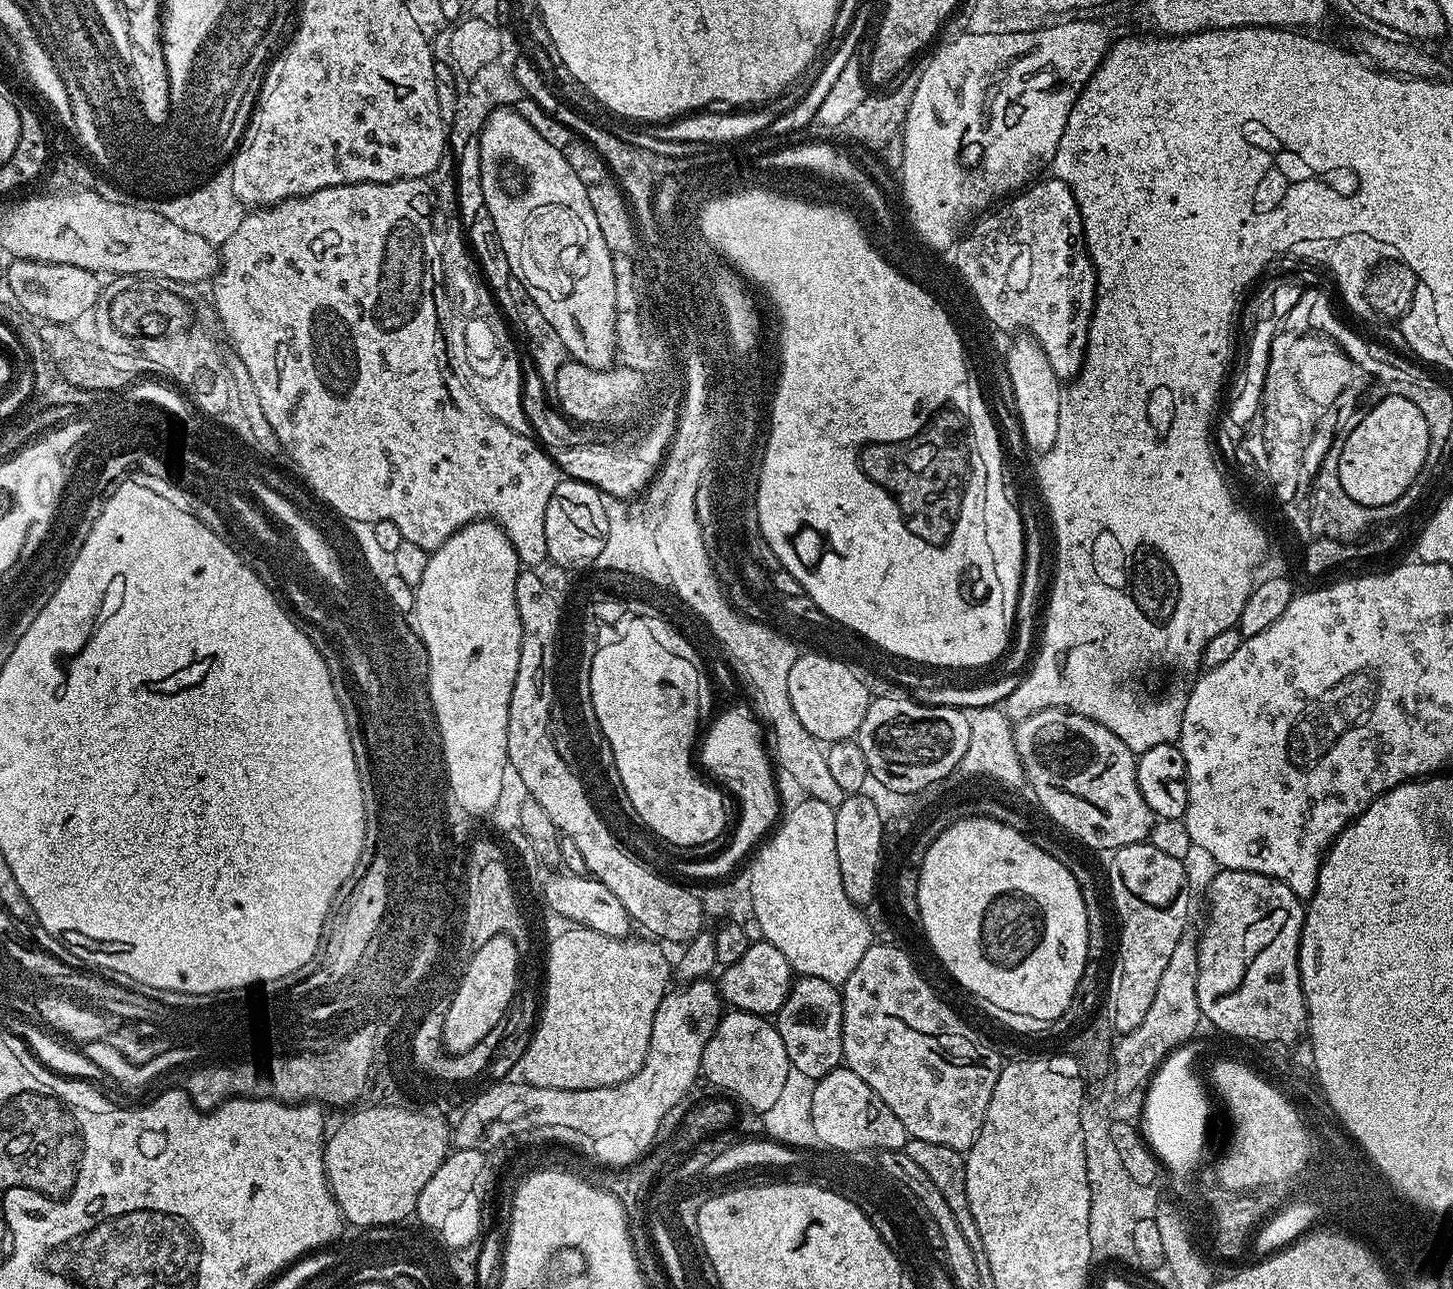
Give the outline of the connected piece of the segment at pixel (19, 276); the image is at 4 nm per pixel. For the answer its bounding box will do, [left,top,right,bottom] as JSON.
[8,259,102,325]

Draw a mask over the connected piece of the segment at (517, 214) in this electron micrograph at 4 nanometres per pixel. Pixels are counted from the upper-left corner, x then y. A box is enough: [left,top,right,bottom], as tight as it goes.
[478,107,616,369]

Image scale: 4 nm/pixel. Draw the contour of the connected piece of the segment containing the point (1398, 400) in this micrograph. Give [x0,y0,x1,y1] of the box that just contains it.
[1334,396,1429,508]

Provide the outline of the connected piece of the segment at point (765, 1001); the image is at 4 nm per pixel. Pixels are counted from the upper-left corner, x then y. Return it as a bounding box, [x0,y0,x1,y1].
[719,938,794,1018]

